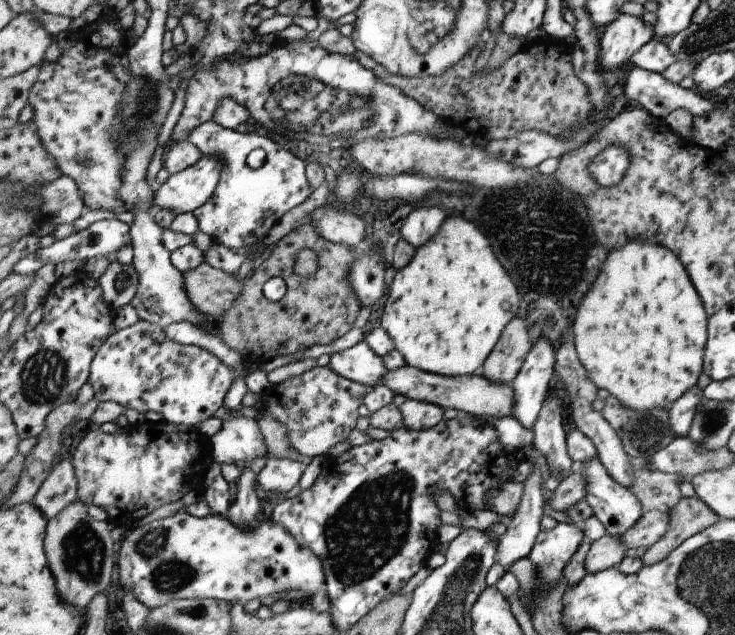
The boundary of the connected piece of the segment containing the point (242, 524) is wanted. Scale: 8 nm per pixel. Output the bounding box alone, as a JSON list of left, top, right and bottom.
[228,465,261,529]

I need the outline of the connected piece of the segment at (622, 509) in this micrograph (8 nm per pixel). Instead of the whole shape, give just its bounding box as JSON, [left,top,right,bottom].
[577,457,644,537]

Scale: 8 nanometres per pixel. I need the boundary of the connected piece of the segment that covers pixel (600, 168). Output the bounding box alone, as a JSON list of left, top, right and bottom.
[588,144,631,188]

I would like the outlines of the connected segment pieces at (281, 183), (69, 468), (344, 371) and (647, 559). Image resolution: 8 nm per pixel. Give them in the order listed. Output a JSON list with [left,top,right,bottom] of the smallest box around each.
[[187,121,313,249],[34,451,80,520],[327,341,388,388],[641,496,717,566]]

